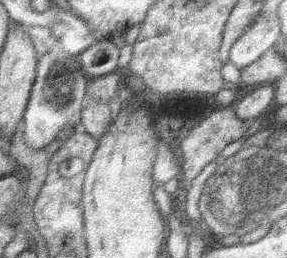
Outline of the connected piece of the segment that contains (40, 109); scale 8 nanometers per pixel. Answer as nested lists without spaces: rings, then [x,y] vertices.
[[[26,27],[26,33],[30,33],[34,37],[34,45],[38,49],[38,81],[32,93],[32,101],[28,105],[26,111],[26,127],[24,127],[24,143],[28,145],[28,149],[38,151],[38,149],[46,149],[54,143],[58,143],[58,135],[60,131],[72,123],[74,119],[80,119],[80,115],[84,113],[84,107],[88,105],[88,87],[92,83],[92,79],[84,73],[80,59],[66,53],[64,49],[64,41],[58,39],[54,35],[52,29],[48,27]]]

